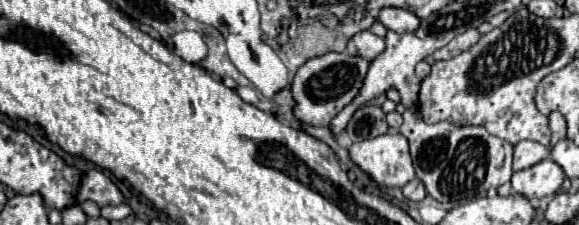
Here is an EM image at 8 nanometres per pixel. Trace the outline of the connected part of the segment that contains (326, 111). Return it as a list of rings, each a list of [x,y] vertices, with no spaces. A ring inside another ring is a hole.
[[[328,52],[318,58],[308,60],[304,66],[298,68],[294,82],[292,82],[292,98],[294,98],[294,116],[302,124],[310,126],[328,126],[330,120],[354,100],[360,92],[364,76],[368,72],[370,62],[360,56],[350,54],[336,54]]]

